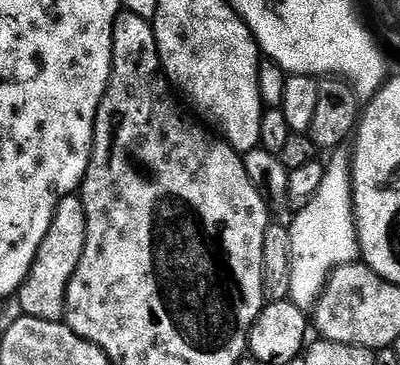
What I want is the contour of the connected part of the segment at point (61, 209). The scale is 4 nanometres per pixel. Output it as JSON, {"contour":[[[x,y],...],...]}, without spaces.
{"contour":[[[79,194],[68,195],[54,209],[50,229],[46,229],[46,237],[42,237],[42,245],[38,245],[34,265],[30,265],[30,273],[20,286],[18,298],[23,314],[55,323],[63,320],[66,289],[70,285],[70,277],[74,277],[74,269],[78,269],[78,261],[82,261],[82,249],[86,249],[86,209]]]}

